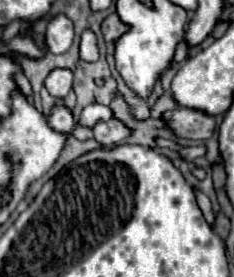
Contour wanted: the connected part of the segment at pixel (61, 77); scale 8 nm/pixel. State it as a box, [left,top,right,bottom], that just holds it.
[44,68,72,100]

